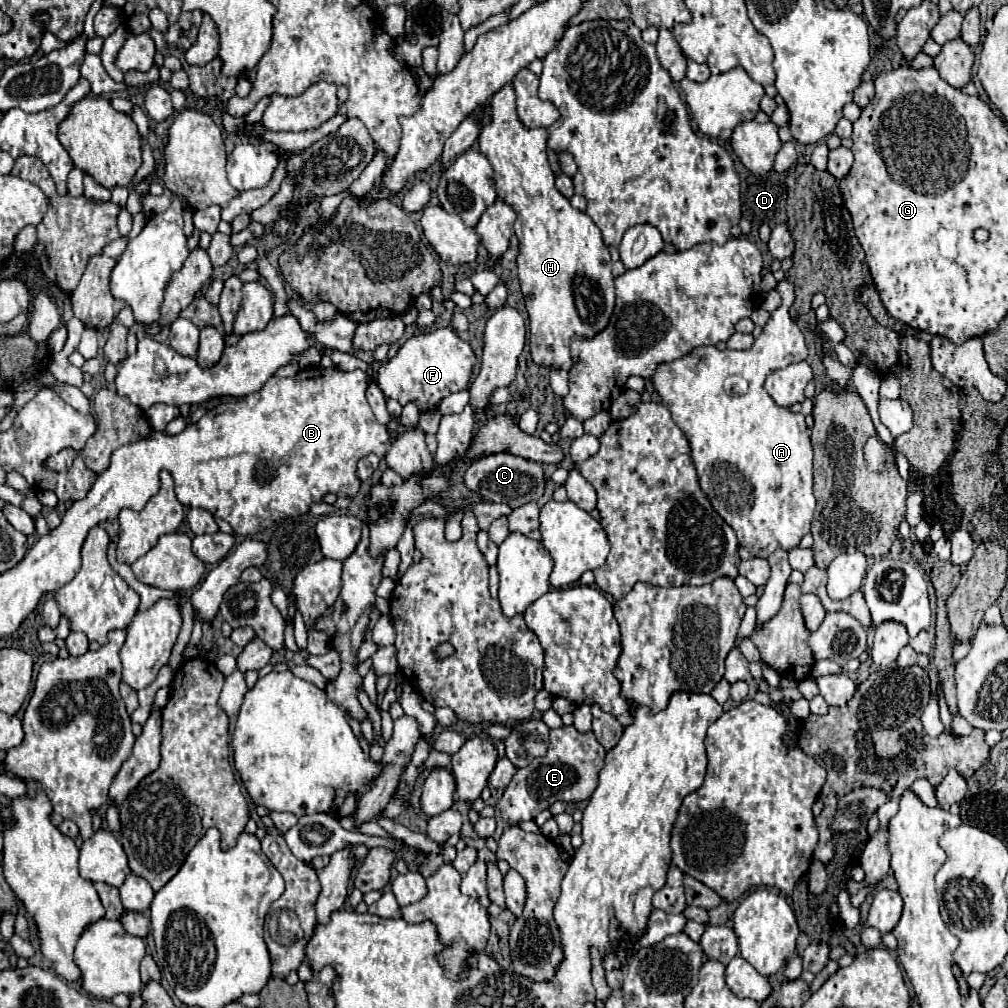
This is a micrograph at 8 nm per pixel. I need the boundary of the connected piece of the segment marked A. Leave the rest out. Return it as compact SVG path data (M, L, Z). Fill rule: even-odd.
M785 279L785 281L781 281L781 283L777 285L777 291L779 291L779 295L783 297L783 303L781 303L779 309L775 309L775 311L771 313L769 321L767 321L765 327L763 327L763 333L755 339L755 343L753 343L753 347L751 347L749 351L731 351L731 349L719 351L717 347L697 347L697 349L693 349L691 353L675 359L675 361L671 361L671 363L661 363L661 365L655 369L655 375L653 375L653 379L651 379L655 391L661 395L661 403L671 411L671 417L673 417L675 425L683 431L683 435L685 435L687 441L689 441L691 459L693 459L695 469L697 469L697 477L699 477L701 491L707 495L707 499L711 501L713 509L723 517L723 521L733 527L733 531L737 533L739 545L745 547L745 549L749 549L749 553L751 553L753 557L763 557L763 559L767 559L775 549L785 549L785 551L789 551L789 549L797 547L799 541L801 541L801 537L811 531L811 519L813 519L813 511L815 511L815 495L813 495L813 449L811 449L811 441L809 441L809 435L811 435L811 433L809 433L809 429L807 429L807 425L805 425L805 417L803 417L801 413L793 413L789 407L779 407L779 405L767 395L767 391L765 391L765 387L763 387L767 375L773 373L775 369L781 369L781 367L787 367L787 365L791 365L791 363L797 363L797 361L807 359L805 337L803 337L801 329L797 327L797 323L789 317L789 307L793 305L793 299L795 299L793 285L789 283L789 279ZM733 377L739 377L739 379L743 379L743 381L747 383L747 387L743 389L743 393L735 391L735 385L731 385L731 379L733 379Z

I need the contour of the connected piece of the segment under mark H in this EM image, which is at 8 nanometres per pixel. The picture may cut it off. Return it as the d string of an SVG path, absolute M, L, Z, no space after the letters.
M505 85L499 89L485 105L479 109L489 117L487 125L483 125L479 133L479 149L489 159L493 167L493 187L499 199L507 201L515 213L517 221L513 225L515 235L519 239L519 281L527 305L527 313L531 319L531 355L533 361L547 367L561 367L565 371L571 369L571 337L593 337L603 331L609 323L615 305L615 287L611 275L611 257L609 249L601 239L601 231L591 221L589 215L571 207L571 203L555 189L555 175L547 163L547 129L527 129L515 111L515 91L513 85Z

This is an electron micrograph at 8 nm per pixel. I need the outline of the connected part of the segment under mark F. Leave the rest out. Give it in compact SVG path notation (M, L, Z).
M451 327L423 331L407 339L399 347L395 357L379 365L377 385L387 397L397 399L401 405L407 405L411 401L417 405L419 411L425 411L437 407L437 403L449 393L465 391L475 361L477 357L471 345L463 341L455 331L451 331Z

